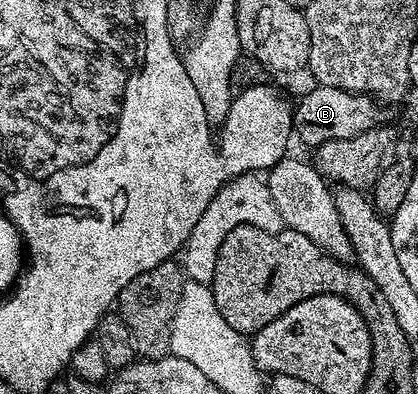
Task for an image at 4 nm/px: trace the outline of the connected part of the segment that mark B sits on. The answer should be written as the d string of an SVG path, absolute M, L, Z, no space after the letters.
M325 84L312 86L312 89L301 98L295 101L294 111L292 114L292 123L294 125L295 135L300 136L300 140L304 144L312 144L311 146L319 146L330 142L331 140L341 140L342 138L354 138L360 132L369 132L371 128L383 125L384 112L379 103L370 96L364 96L360 92L347 92L341 88L331 88Z

